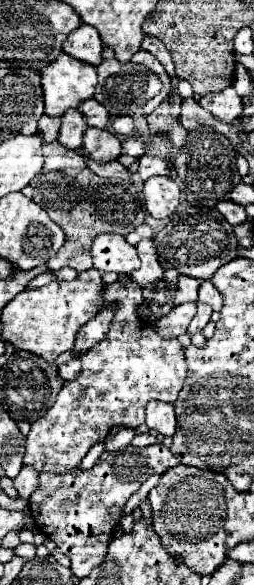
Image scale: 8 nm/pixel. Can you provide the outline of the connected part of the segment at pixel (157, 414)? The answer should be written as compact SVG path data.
M156 400L148 402L146 424L150 430L156 430L162 436L174 436L174 432L176 432L174 406L168 402L156 402Z

